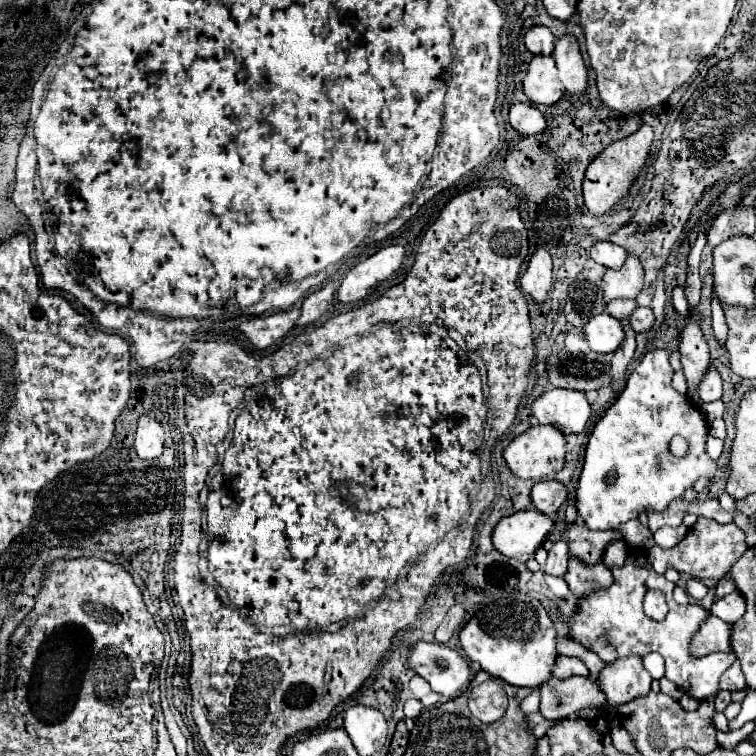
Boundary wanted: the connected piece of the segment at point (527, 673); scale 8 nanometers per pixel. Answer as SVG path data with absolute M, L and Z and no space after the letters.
M526 598L510 604L490 604L478 610L468 620L468 624L460 630L460 644L466 656L472 662L478 662L484 672L520 688L540 688L544 682L548 682L552 676L552 666L556 664L556 656L558 656L554 622L550 620L548 612L536 598Z

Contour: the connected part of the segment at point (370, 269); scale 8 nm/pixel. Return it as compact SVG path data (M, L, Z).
M394 244L378 250L368 260L360 262L348 272L348 276L342 280L338 288L338 298L342 302L362 300L374 284L384 282L386 278L390 278L394 272L400 270L404 256L406 250L402 244Z

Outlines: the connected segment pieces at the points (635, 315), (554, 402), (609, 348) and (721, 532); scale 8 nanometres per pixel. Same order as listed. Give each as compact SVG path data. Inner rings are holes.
M636 308L634 312L632 312L632 316L630 316L630 326L632 326L632 330L636 332L636 334L640 334L640 332L648 332L648 330L652 330L652 326L654 326L654 312L650 310L650 308Z
M552 388L536 398L532 414L540 424L550 424L564 434L580 434L590 418L590 402L584 392Z
M602 312L590 318L584 326L588 346L598 354L612 354L620 348L624 340L624 326L618 318L608 312Z
M700 516L696 520L696 524L688 530L688 534L684 536L684 540L680 544L676 544L670 550L662 550L660 546L654 546L654 548L648 550L648 560L650 560L650 564L654 566L654 570L658 574L664 574L666 568L672 566L678 572L684 572L692 578L718 580L746 552L746 548L748 548L746 536L736 524L718 524L716 520Z

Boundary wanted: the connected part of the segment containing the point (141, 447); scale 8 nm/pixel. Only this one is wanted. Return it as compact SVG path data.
M142 416L138 420L138 430L136 430L136 454L140 460L156 460L164 452L164 430L162 426L148 418Z

